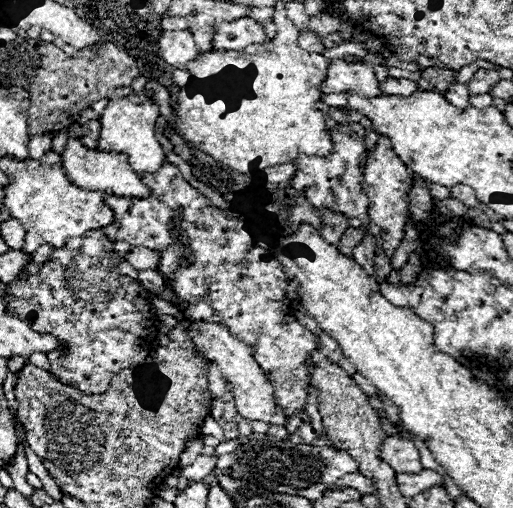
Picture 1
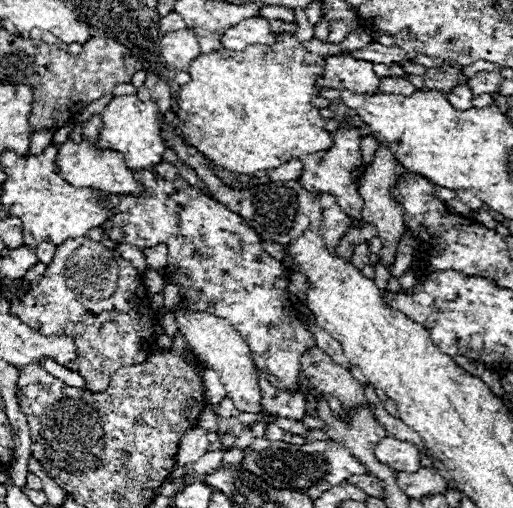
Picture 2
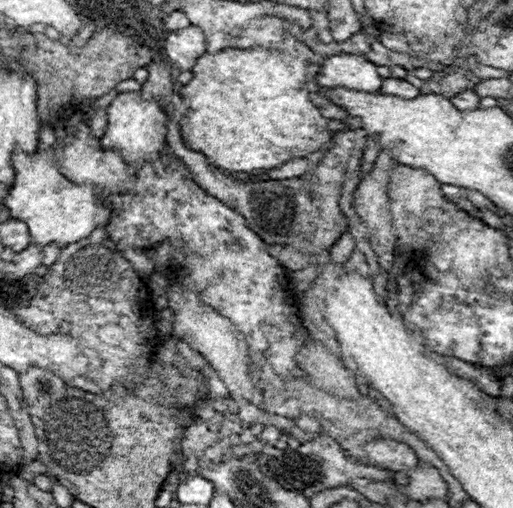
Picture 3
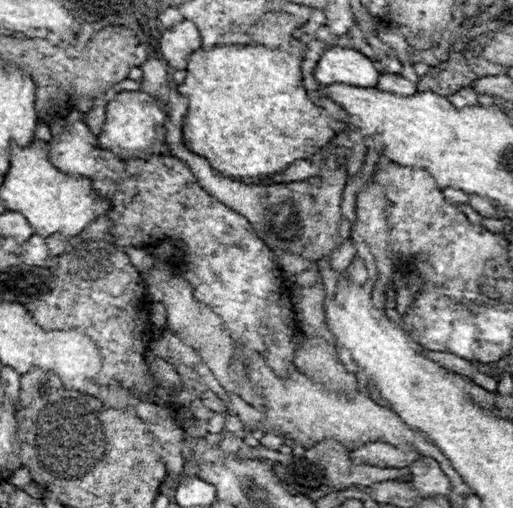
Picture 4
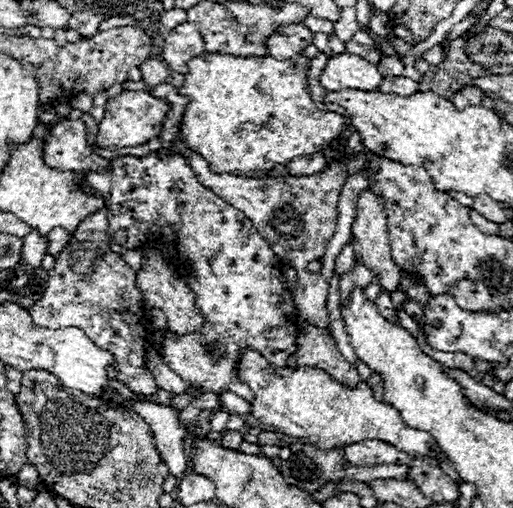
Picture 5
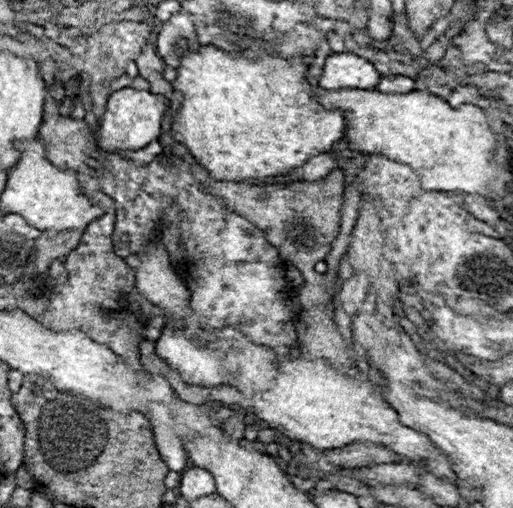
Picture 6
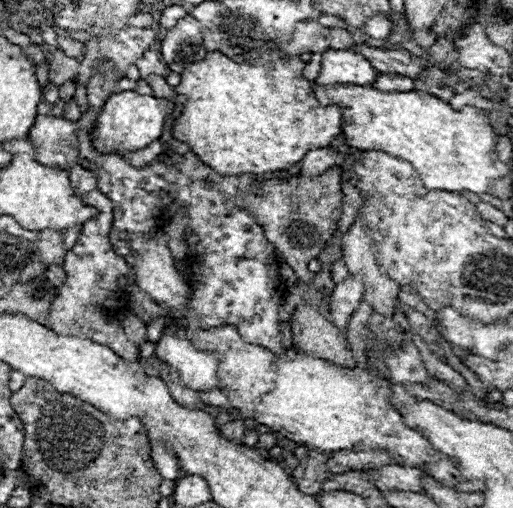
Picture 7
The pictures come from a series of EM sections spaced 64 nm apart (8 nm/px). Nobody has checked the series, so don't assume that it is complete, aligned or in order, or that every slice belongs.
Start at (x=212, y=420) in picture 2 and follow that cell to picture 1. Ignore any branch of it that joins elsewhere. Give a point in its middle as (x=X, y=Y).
(x=211, y=427)

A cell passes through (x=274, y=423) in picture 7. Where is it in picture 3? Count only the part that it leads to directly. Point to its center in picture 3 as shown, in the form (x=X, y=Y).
(x=350, y=417)

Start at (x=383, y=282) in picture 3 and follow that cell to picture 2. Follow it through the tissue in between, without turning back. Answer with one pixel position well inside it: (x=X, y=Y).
(x=383, y=275)

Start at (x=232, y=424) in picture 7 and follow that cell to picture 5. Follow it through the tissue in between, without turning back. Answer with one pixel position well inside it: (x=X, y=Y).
(x=233, y=440)

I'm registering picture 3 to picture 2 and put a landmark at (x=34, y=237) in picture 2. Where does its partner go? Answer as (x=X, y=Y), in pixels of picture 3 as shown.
(x=38, y=240)

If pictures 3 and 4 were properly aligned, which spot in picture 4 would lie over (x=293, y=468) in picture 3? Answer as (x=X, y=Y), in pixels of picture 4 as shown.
(x=299, y=473)

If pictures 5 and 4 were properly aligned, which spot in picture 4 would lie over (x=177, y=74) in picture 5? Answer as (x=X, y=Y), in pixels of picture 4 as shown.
(x=175, y=71)

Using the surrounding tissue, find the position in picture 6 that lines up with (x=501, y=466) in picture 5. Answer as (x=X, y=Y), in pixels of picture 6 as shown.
(x=500, y=468)

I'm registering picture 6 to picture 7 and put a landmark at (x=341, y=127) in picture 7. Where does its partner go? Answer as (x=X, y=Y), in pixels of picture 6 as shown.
(x=344, y=131)

